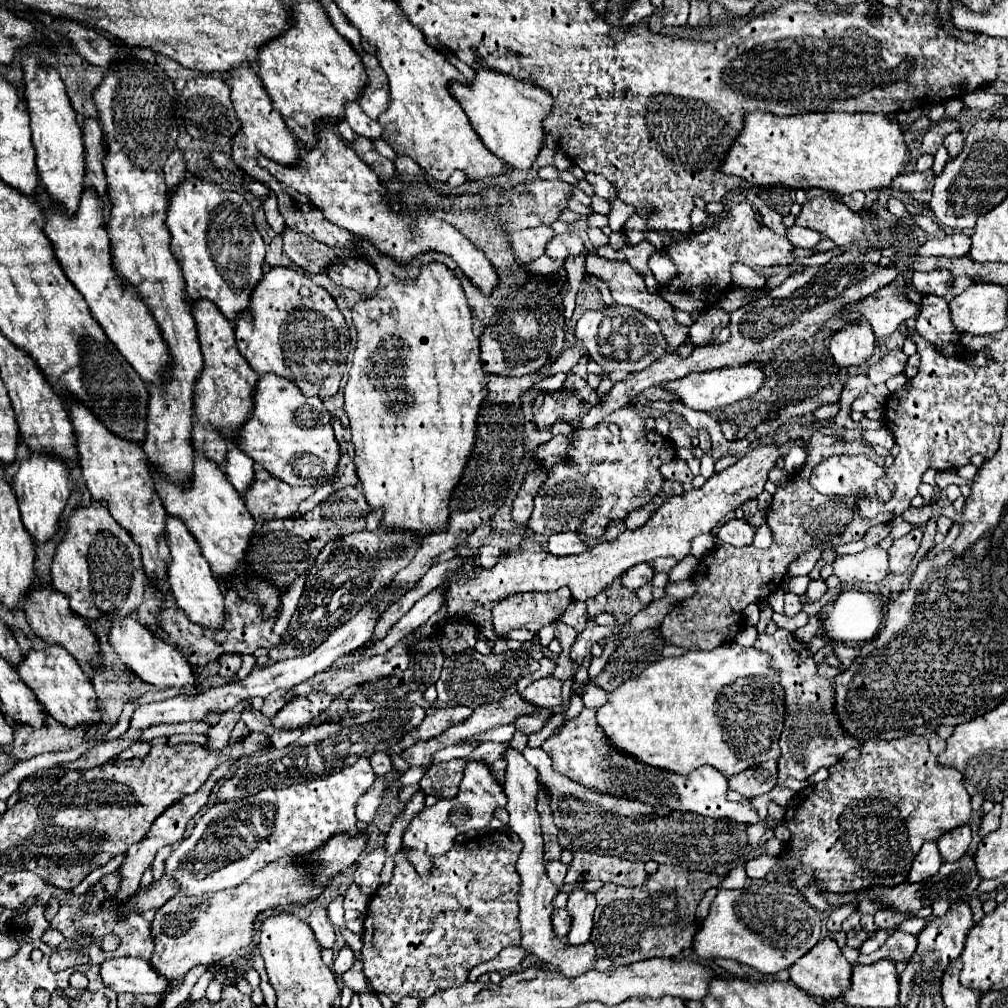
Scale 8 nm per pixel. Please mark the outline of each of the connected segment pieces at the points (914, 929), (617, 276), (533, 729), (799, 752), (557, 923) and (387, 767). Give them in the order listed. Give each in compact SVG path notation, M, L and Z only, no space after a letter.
M908 919L908 921L904 921L904 923L898 925L898 931L918 935L918 933L922 931L922 927L924 927L924 921L922 921L922 919Z
M586 249L586 251L582 251L580 255L582 255L584 261L586 261L586 271L592 273L592 275L596 275L600 281L604 281L604 283L608 285L608 289L610 289L610 293L612 293L612 299L614 299L618 305L628 305L628 307L632 307L632 309L638 309L638 311L642 311L644 315L648 315L648 317L652 317L652 319L656 319L656 321L660 323L660 329L662 329L662 333L664 333L664 337L666 337L666 341L668 341L668 345L670 345L670 351L674 351L678 345L682 345L682 343L688 341L688 327L676 323L672 305L666 303L666 301L660 299L660 297L650 295L650 293L646 291L644 279L642 279L632 267L628 267L626 261L610 261L610 259L604 259L604 257L600 257L594 249Z
M522 716L516 719L516 729L522 727L522 733L526 736L540 731L544 724L545 721L532 716Z
M776 629L774 633L760 633L756 643L756 649L766 651L772 655L772 667L780 671L780 683L786 691L786 719L784 719L784 731L780 735L780 757L778 757L778 785L766 793L758 795L756 799L750 799L750 803L756 807L756 813L760 819L766 817L768 803L786 805L796 791L786 787L786 779L800 779L806 781L810 775L814 775L820 767L830 767L836 761L842 759L842 755L850 747L858 747L856 739L848 737L834 715L834 691L832 681L824 679L816 673L816 663L812 661L812 653L806 649L804 643L800 643L792 633L784 629Z
M556 909L552 913L552 929L554 929L554 935L558 939L564 939L568 935L568 929L570 929L570 915L566 909Z
M374 753L370 757L370 763L372 763L372 769L376 773L390 773L392 771L392 763L390 763L390 759L388 759L386 753Z

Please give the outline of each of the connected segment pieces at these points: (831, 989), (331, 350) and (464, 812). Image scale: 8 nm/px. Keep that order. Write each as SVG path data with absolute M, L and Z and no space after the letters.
M830 935L790 967L792 983L824 1001L836 999L850 985L850 975L852 965Z
M270 267L264 273L264 279L260 279L260 283L256 285L256 291L252 291L252 299L248 307L250 305L252 311L248 311L248 315L240 315L240 319L236 319L234 323L238 351L246 357L250 367L258 375L276 373L292 381L308 397L312 395L318 395L320 399L332 397L340 389L342 375L348 367L348 351L350 351L348 325L332 295L326 289L312 283L310 277L304 275L302 271L288 269L288 267Z
M468 761L458 795L452 799L438 799L436 805L422 809L404 831L402 845L410 849L408 859L414 865L416 873L420 877L426 877L432 867L432 859L446 853L454 845L454 837L458 833L466 833L470 829L476 829L476 831L486 829L494 819L494 811L504 807L504 803L506 803L504 789L498 783L498 779L492 775L490 767L486 763Z

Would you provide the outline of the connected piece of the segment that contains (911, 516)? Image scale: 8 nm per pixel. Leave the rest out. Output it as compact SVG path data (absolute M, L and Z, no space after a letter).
M924 505L924 507L908 507L902 513L902 517L906 521L910 521L912 525L924 525L932 517L932 509L930 509L930 505Z

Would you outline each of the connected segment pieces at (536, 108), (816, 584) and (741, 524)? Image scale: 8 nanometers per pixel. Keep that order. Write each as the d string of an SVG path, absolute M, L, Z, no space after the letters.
M478 61L474 67L474 81L470 81L468 85L450 83L448 89L468 115L482 143L498 159L516 169L528 169L534 163L544 141L542 119L552 109L552 97L542 91L542 87L514 79L508 73L488 69L482 61Z
M820 577L818 581L810 581L810 585L808 585L808 589L806 589L804 597L806 597L806 601L808 601L808 603L812 603L812 601L820 599L824 593L826 593L826 583L824 583L824 579Z
M730 519L718 529L718 537L734 547L744 547L752 543L754 527L746 519Z

